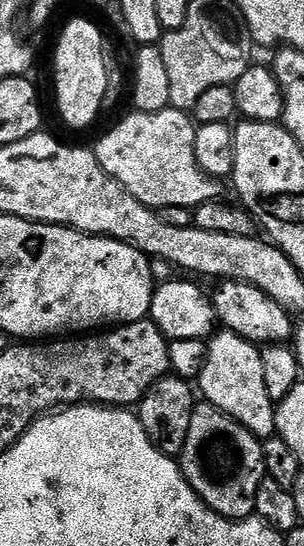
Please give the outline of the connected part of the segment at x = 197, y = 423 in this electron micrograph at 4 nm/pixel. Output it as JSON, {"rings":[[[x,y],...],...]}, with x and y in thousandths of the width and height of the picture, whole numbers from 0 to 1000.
{"rings":[[[678,736],[645,738],[635,766],[622,771],[622,797],[609,802],[609,817],[586,837],[589,859],[622,890],[717,945],[743,952],[806,952],[836,940],[845,890],[859,890],[872,861],[872,832],[865,806],[836,799],[793,773],[780,773],[753,758],[714,751],[714,744]]]}

